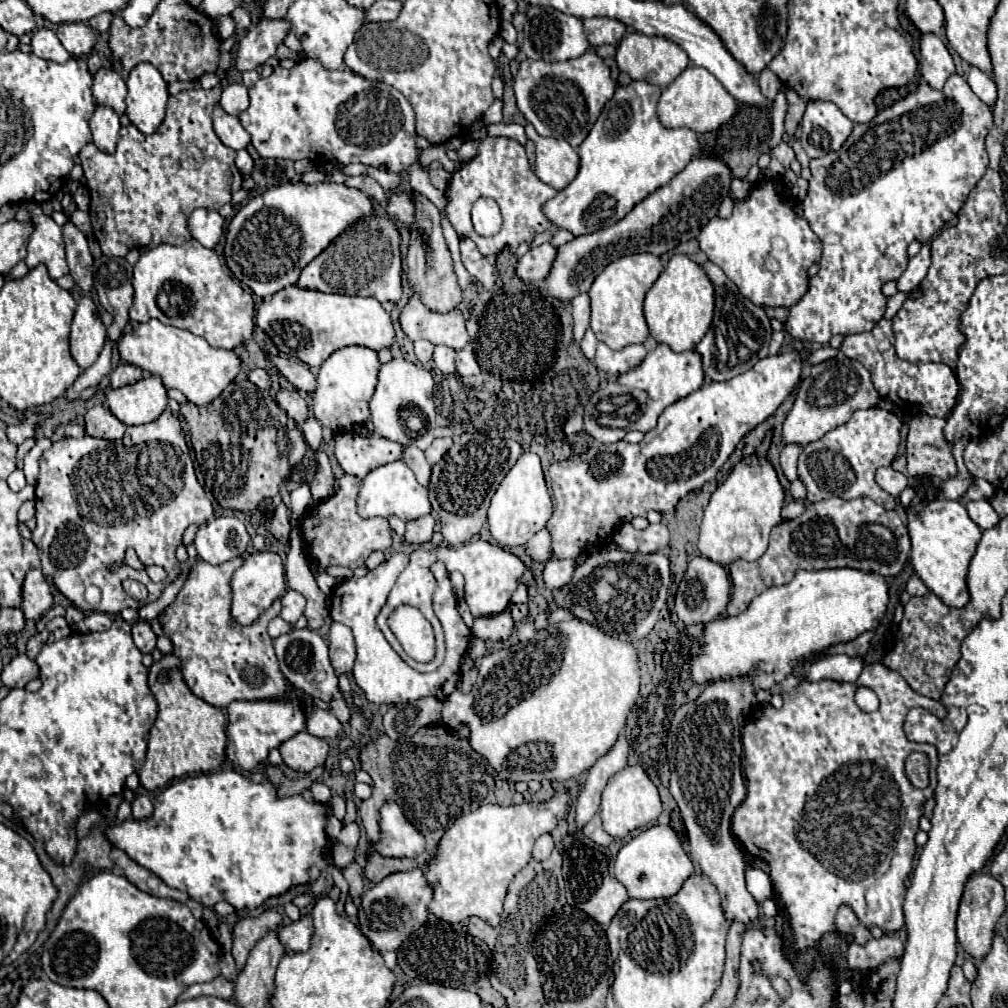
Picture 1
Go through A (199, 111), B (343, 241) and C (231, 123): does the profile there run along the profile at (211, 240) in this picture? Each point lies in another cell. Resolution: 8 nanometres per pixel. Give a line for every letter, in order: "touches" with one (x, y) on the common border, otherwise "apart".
A: touches (192, 212)
B: apart
C: apart

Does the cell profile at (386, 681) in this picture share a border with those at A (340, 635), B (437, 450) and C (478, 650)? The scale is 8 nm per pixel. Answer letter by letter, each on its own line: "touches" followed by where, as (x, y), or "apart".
A: touches (353, 641)
B: apart
C: touches (468, 645)

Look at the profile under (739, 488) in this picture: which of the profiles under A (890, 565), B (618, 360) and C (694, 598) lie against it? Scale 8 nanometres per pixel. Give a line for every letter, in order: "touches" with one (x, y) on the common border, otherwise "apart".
A: touches (759, 556)
B: apart
C: touches (713, 561)

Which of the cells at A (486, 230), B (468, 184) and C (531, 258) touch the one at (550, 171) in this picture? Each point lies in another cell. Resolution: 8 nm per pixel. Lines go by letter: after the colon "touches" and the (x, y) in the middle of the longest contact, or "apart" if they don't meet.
A: apart
B: touches (542, 181)
C: apart

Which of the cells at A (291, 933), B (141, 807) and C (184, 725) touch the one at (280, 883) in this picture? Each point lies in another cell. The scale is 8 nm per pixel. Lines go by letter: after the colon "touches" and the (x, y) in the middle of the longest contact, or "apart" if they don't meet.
A: apart
B: touches (151, 814)
C: touches (184, 777)

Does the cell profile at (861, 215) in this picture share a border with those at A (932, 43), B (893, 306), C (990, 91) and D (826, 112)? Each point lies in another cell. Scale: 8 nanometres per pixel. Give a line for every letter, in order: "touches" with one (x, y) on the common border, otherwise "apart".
A: touches (932, 86)
B: touches (886, 307)
C: touches (976, 94)
D: touches (835, 150)

